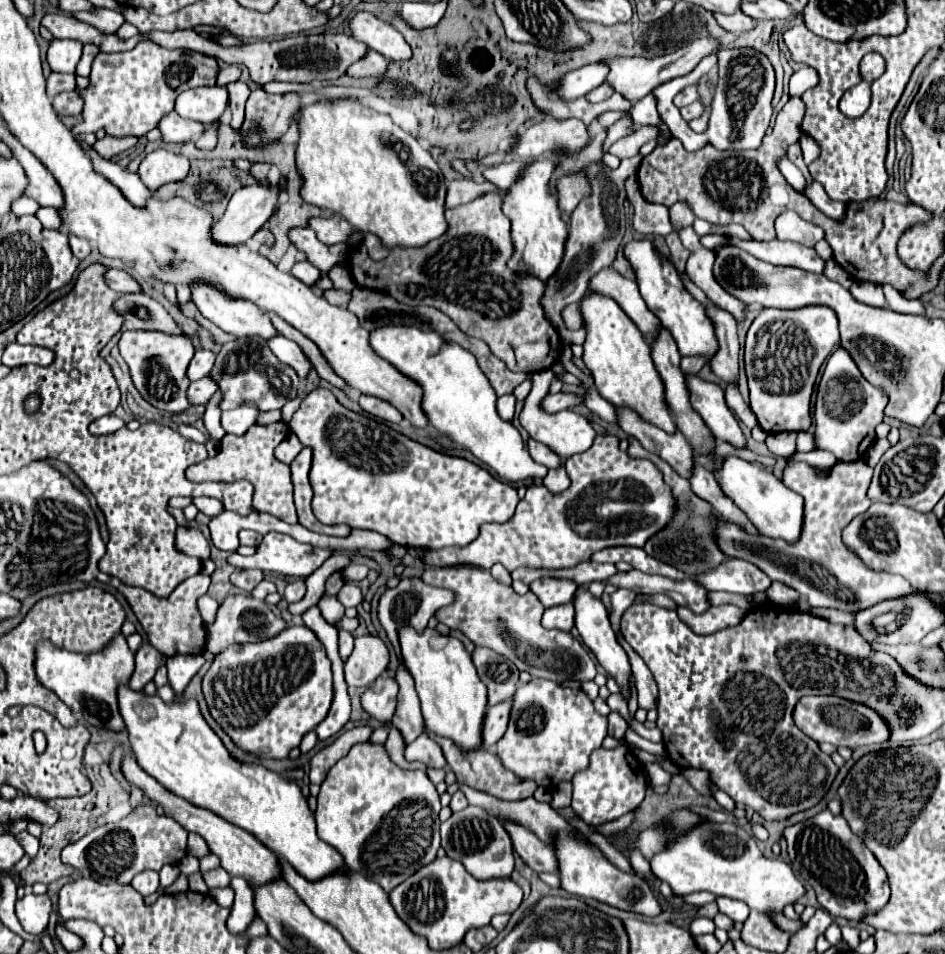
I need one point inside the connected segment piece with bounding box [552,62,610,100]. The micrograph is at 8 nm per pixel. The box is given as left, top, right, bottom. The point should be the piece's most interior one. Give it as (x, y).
(574, 84)

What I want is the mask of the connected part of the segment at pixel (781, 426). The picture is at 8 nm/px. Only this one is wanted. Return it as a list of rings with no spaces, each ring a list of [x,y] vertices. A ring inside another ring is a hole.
[[[804,306],[800,310],[778,310],[778,308],[764,308],[752,322],[746,338],[758,338],[758,356],[756,356],[756,350],[752,346],[746,346],[744,350],[744,362],[746,362],[746,376],[748,376],[748,386],[750,386],[750,408],[754,410],[754,414],[758,416],[758,424],[762,430],[766,430],[768,434],[774,434],[774,432],[786,432],[786,430],[796,430],[796,432],[802,432],[802,430],[808,430],[810,424],[812,424],[812,418],[810,418],[810,396],[812,396],[812,388],[814,388],[814,382],[816,382],[816,374],[822,366],[822,362],[826,360],[826,356],[836,348],[836,344],[840,342],[840,334],[838,334],[838,322],[836,322],[836,312],[834,310],[828,310],[828,306]],[[776,320],[784,322],[784,320],[790,320],[794,326],[796,326],[796,340],[790,344],[788,348],[788,354],[782,352],[780,356],[780,364],[774,362],[774,364],[756,364],[756,358],[772,346],[772,354],[776,352],[776,346],[770,344],[770,338],[766,340],[764,336],[760,336],[762,332],[768,332],[770,324],[774,324]]]

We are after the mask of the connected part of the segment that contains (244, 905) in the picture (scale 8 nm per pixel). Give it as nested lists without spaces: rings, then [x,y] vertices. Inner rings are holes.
[[[232,878],[230,888],[234,890],[234,906],[226,924],[232,934],[240,934],[252,922],[254,916],[254,906],[252,906],[254,890],[242,878]]]

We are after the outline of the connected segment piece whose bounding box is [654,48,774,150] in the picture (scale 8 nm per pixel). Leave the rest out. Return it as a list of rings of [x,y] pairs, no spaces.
[[[720,48],[716,52],[718,56],[718,82],[716,82],[716,94],[712,100],[712,112],[708,120],[708,128],[698,134],[682,122],[682,116],[678,108],[672,104],[672,98],[668,98],[668,88],[658,86],[656,100],[658,100],[658,112],[664,120],[664,124],[672,130],[672,134],[684,144],[686,150],[698,150],[706,144],[712,144],[718,150],[756,150],[762,144],[762,136],[768,128],[770,116],[772,116],[772,96],[774,96],[774,68],[768,62],[768,58],[752,48]]]

